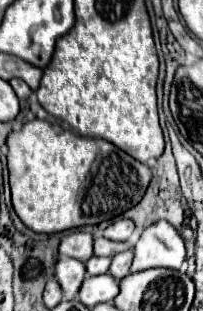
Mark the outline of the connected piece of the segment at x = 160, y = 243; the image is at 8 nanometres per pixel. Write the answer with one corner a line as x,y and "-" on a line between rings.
157,220
141,232
135,244
135,258
131,272
141,272
147,268
171,268
179,270
185,260
185,244
179,232
167,222

